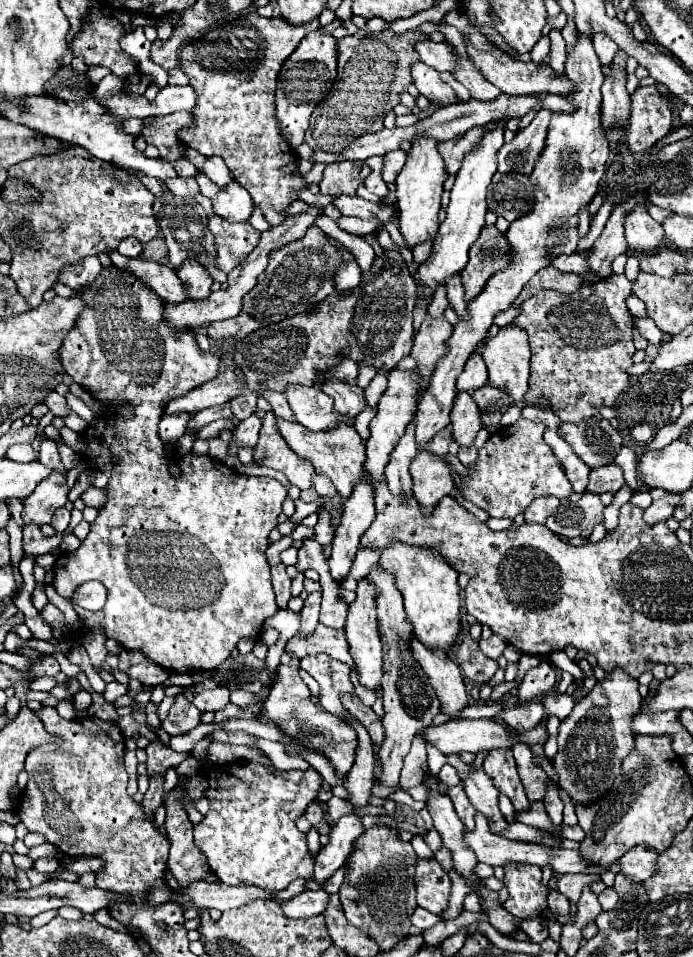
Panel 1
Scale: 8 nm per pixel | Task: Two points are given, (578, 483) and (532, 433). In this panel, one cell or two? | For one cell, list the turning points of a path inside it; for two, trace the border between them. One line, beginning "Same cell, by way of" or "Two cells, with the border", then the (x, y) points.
Two cells, with the border (521, 418), (544, 423), (544, 441), (554, 452), (574, 492)

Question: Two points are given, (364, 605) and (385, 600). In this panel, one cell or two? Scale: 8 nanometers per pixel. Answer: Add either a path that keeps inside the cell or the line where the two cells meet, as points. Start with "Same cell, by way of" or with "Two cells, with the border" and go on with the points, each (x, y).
Two cells, with the border (366, 578), (367, 584), (373, 585), (376, 590), (375, 608), (377, 611), (377, 628), (383, 645), (384, 674), (382, 677), (382, 683)

